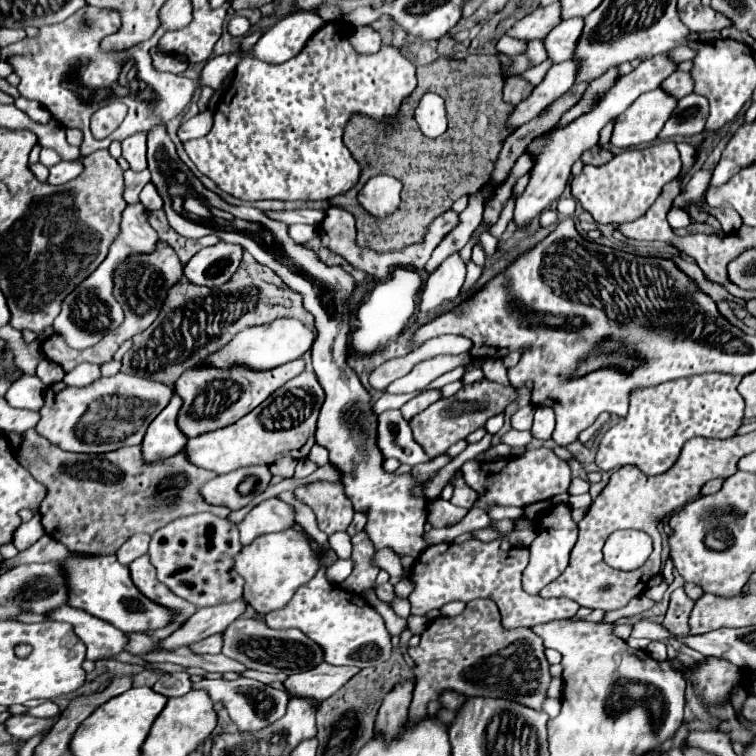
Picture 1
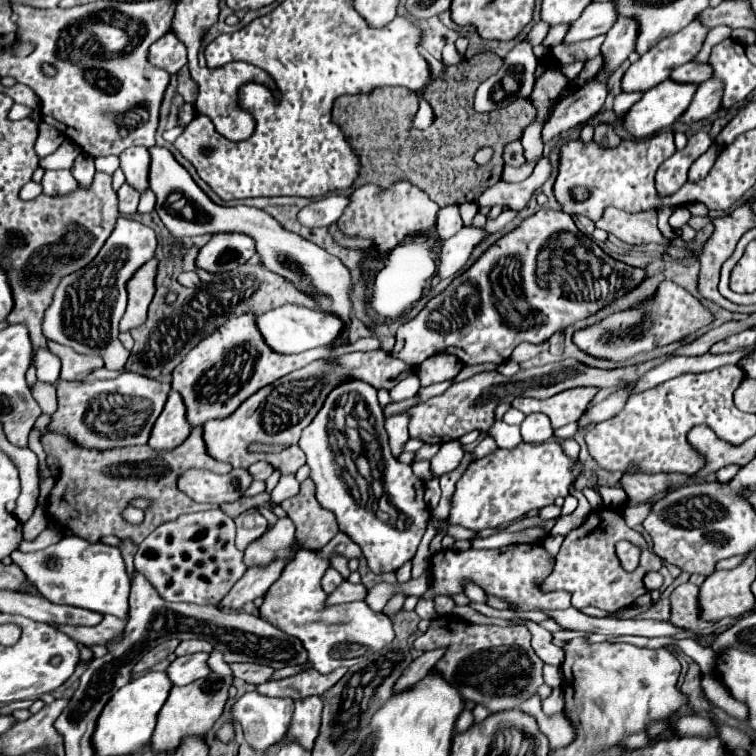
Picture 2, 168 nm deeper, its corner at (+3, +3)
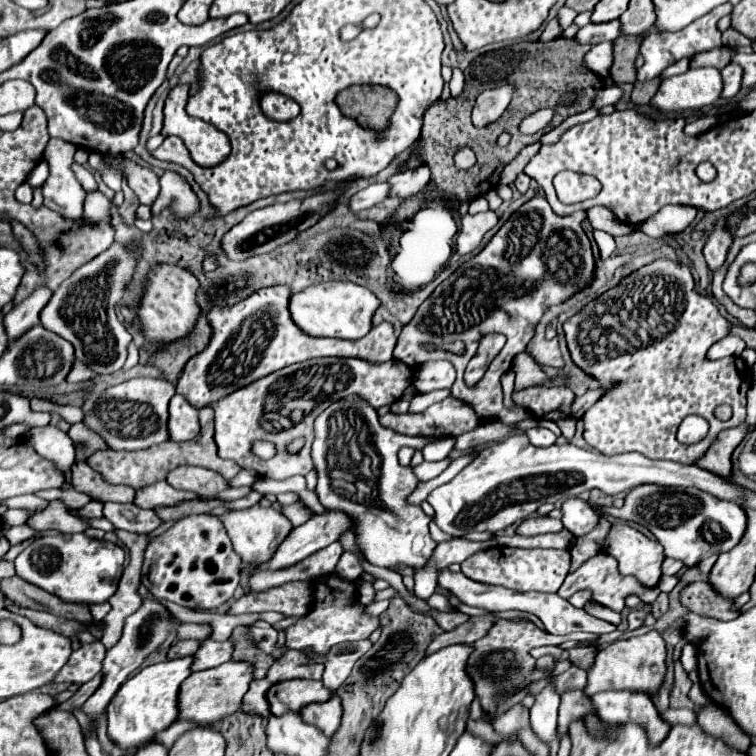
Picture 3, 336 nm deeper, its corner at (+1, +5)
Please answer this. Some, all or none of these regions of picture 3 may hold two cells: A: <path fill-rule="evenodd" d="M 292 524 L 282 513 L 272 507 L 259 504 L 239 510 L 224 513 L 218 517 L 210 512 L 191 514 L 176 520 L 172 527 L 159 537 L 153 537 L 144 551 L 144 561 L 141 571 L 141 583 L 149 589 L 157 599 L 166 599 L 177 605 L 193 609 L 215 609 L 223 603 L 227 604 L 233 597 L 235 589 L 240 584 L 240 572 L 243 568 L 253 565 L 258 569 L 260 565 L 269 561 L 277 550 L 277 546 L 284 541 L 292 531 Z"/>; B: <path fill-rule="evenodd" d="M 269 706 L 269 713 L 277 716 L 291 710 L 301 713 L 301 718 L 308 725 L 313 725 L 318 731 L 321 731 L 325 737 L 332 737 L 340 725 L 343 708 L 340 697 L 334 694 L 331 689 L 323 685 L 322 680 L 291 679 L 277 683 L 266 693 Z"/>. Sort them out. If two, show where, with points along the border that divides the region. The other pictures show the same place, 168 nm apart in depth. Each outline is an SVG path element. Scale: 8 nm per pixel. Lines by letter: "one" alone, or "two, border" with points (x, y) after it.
A: two, border (220, 517), (230, 538), (232, 548), (241, 559), (242, 568)
B: two, border (334, 694), (326, 700), (307, 703), (300, 711)

